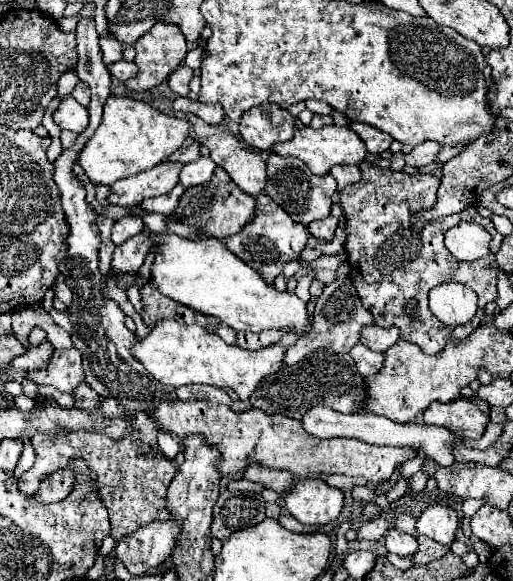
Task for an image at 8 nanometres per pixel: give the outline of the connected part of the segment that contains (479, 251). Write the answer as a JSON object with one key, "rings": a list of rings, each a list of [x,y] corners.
{"rings":[[[462,221],[446,231],[446,247],[458,261],[476,261],[490,255],[490,233],[478,225]]]}

